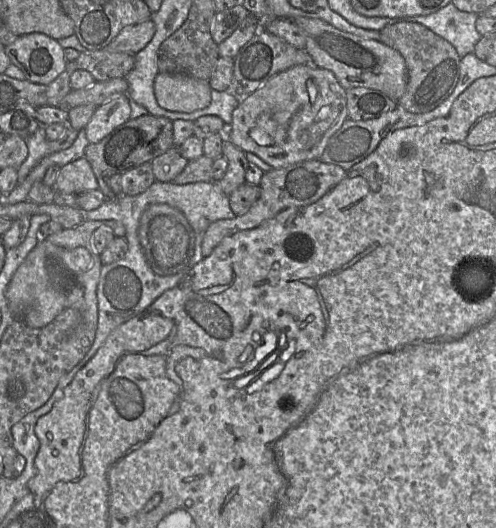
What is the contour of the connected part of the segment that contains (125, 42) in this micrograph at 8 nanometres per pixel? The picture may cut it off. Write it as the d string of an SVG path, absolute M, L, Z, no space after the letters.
M152 19L125 27L104 49L135 55L152 40L156 26Z

